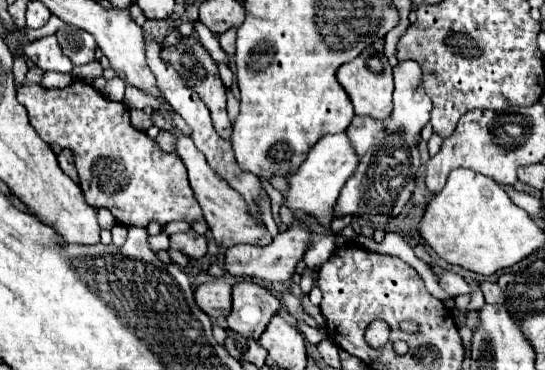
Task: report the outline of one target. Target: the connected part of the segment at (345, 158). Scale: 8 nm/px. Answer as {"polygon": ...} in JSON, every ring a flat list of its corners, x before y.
{"polygon":[[343,132,321,138,321,142,317,142,317,146,313,146,313,150,309,152,307,160,297,168,297,172,287,178,289,188,283,192,285,206,297,212,313,214,317,220,321,220,323,228,329,230,331,208,335,206,341,188,345,186,355,168,357,156,353,156,353,146,349,146,349,138]]}

